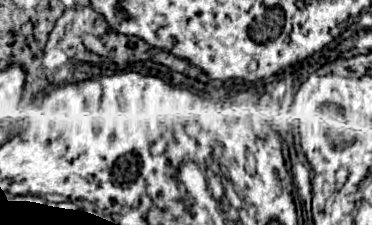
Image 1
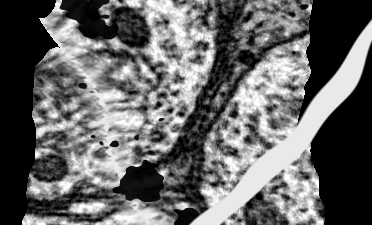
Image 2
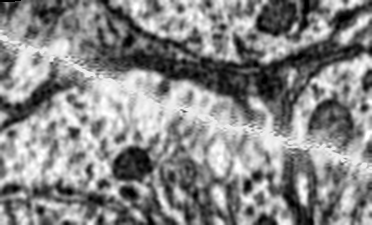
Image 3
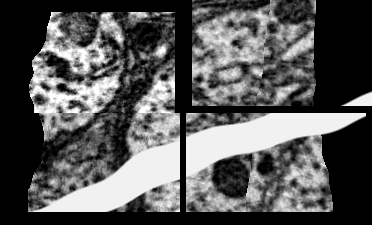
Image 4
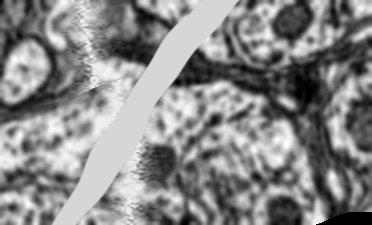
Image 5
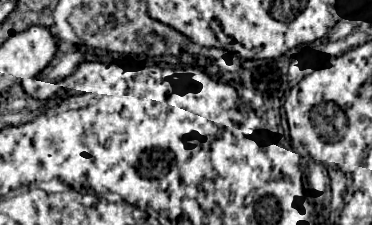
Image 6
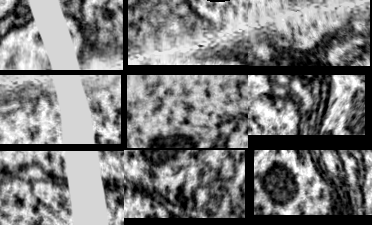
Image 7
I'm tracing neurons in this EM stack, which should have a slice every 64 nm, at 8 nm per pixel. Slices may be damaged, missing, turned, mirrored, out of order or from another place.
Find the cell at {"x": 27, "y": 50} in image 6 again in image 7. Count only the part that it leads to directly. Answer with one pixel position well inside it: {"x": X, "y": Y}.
{"x": 21, "y": 57}

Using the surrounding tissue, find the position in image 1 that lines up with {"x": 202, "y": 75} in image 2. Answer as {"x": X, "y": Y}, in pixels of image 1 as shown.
{"x": 151, "y": 81}

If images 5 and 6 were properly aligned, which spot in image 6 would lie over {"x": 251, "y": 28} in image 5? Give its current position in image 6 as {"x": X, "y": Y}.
{"x": 238, "y": 15}

